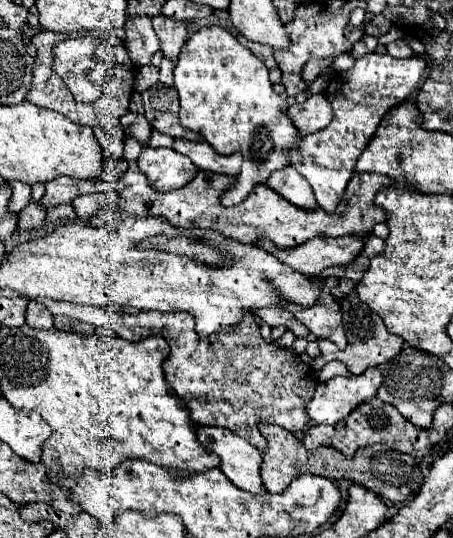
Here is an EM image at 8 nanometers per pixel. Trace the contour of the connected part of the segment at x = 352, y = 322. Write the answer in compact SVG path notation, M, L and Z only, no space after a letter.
M355 294L345 296L341 302L341 312L343 312L343 328L347 334L347 348L345 350L337 350L337 346L329 340L319 338L319 348L321 348L321 356L319 356L319 364L313 364L313 368L321 368L323 364L331 362L331 360L339 360L343 362L351 374L363 374L369 366L379 366L383 362L387 362L389 358L395 358L401 348L403 348L403 340L397 338L395 334L389 334L385 330L385 324L381 322L381 318L377 314L373 314L373 310L369 310L369 306L365 306Z

